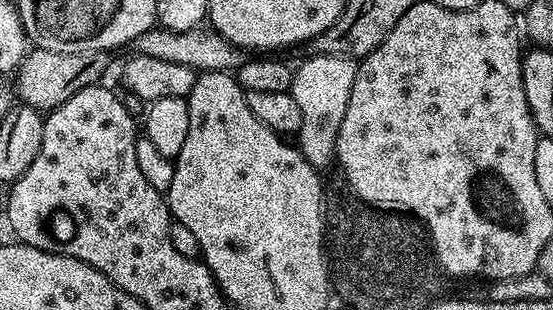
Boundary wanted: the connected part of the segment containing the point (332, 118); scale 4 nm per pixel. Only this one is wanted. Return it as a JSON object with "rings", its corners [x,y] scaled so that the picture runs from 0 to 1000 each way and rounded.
{"rings":[[[561,174],[546,203],[537,203],[524,306],[542,345],[550,387],[535,435],[535,468],[577,555],[588,552],[588,535],[606,519],[608,452],[629,348],[629,310],[637,310],[646,229],[642,190],[599,174]]]}

